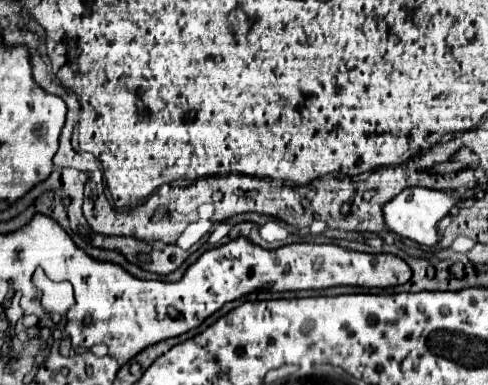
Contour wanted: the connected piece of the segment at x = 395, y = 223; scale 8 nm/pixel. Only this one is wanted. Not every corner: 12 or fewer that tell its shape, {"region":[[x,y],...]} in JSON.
{"region":[[407,187],[385,203],[389,231],[429,247],[457,193]]}

